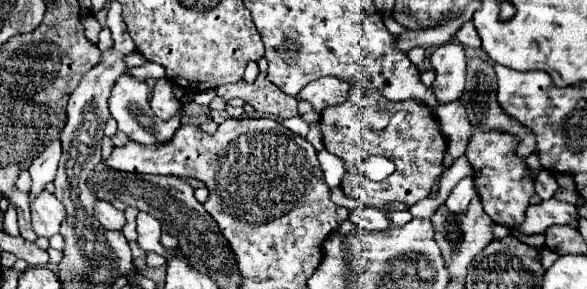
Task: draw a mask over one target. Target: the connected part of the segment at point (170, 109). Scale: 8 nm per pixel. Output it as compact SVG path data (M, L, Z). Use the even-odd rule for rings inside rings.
M159 79L151 91L151 109L159 119L171 119L171 117L181 117L181 101L173 99L171 85L167 79Z

